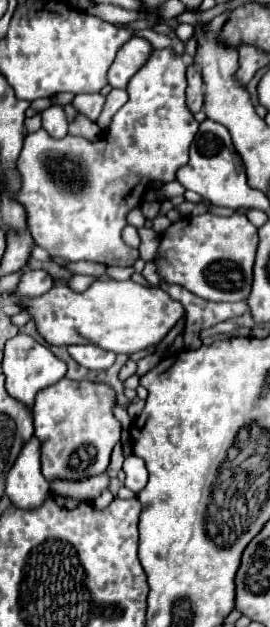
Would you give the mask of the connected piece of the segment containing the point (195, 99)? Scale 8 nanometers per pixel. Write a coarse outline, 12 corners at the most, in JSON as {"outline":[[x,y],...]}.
{"outline":[[187,63],[187,105],[191,113],[203,109],[203,81]]}

